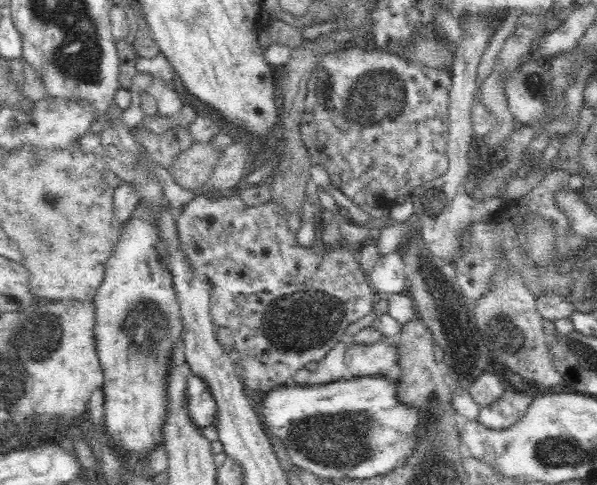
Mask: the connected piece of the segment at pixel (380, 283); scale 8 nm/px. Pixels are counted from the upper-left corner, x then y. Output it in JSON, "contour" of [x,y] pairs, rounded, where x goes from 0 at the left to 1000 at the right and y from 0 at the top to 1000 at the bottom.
{"contour":[[[657,520],[642,532],[635,530],[620,571],[633,606],[672,602],[678,592],[680,565],[668,520]]]}

